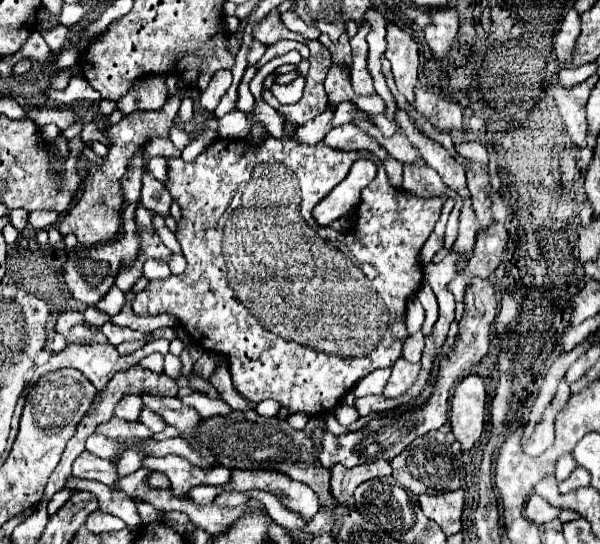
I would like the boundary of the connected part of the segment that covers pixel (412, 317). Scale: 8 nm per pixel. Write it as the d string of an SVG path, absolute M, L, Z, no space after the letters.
M413 296L413 298L409 300L409 304L407 304L407 316L405 316L407 332L409 332L409 334L415 334L417 330L421 330L423 318L425 318L425 310L423 310L421 302L417 300L417 296Z

